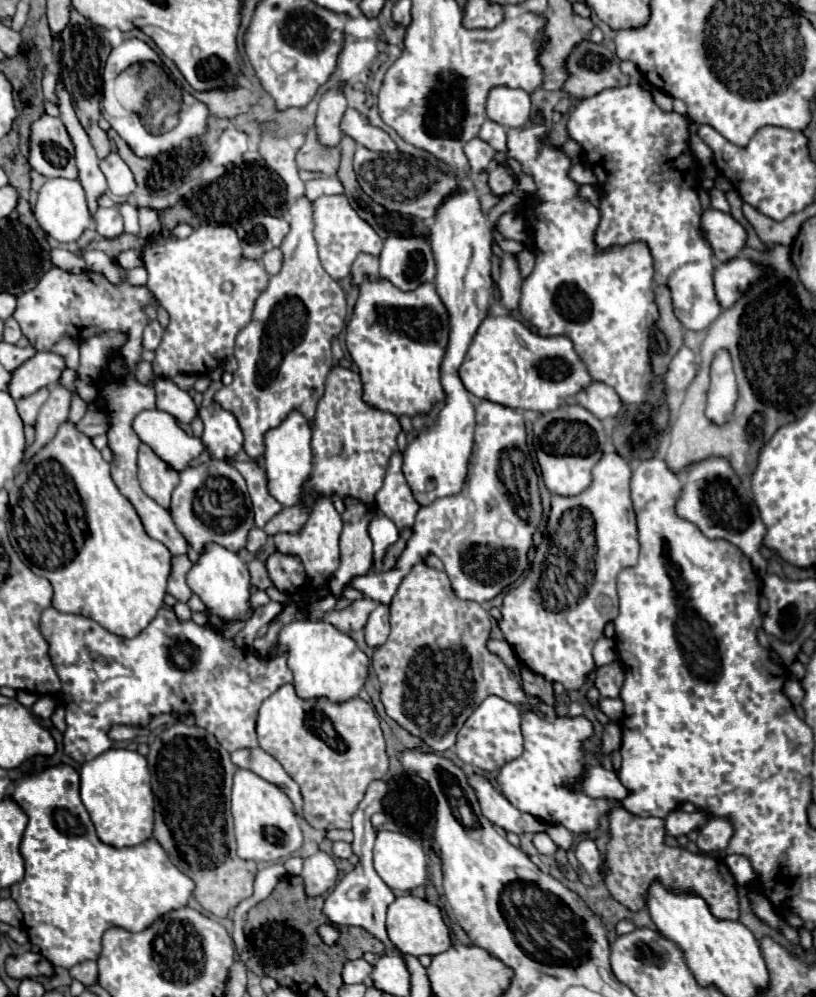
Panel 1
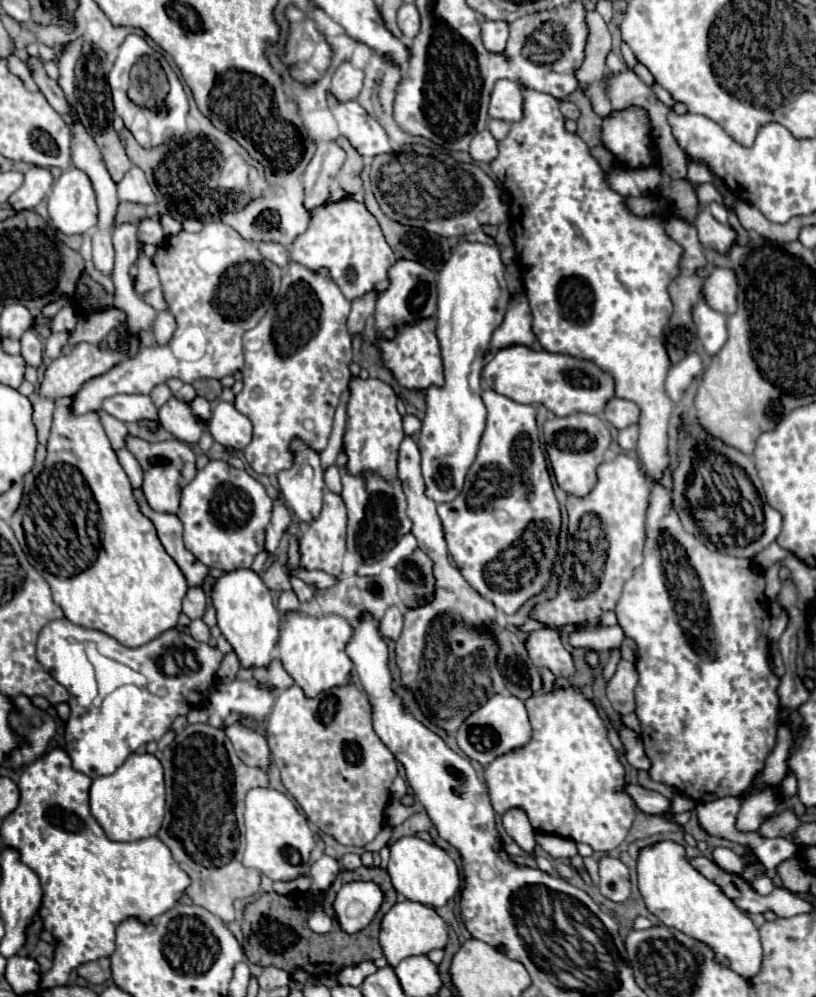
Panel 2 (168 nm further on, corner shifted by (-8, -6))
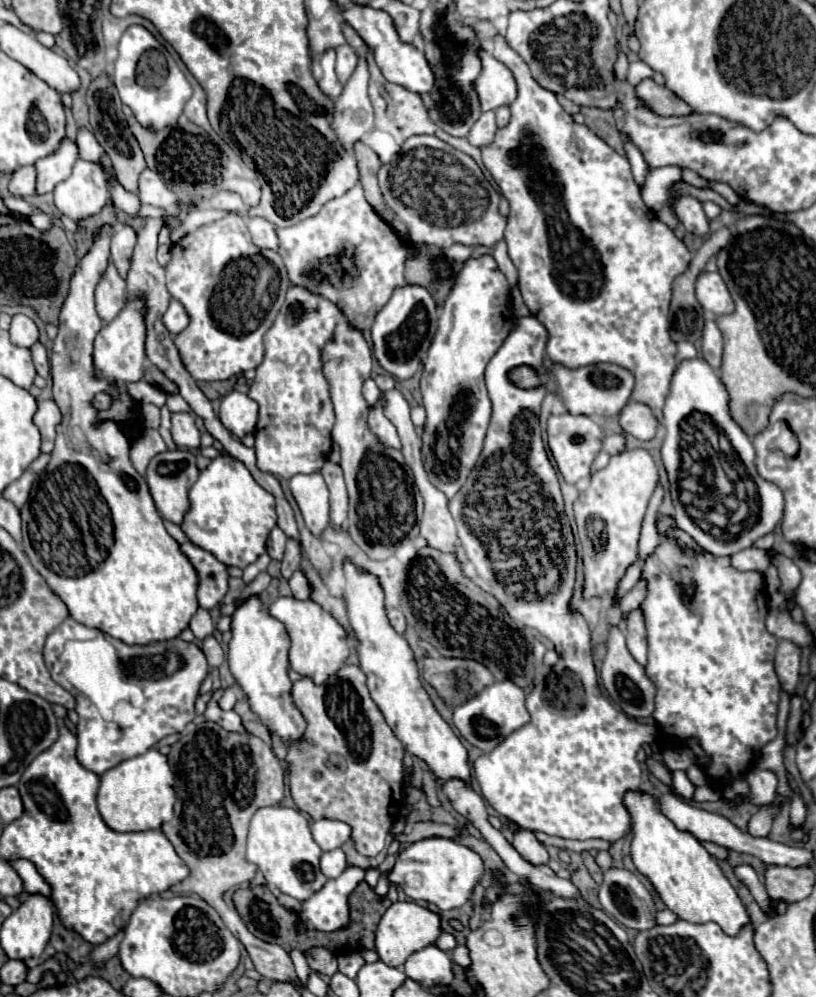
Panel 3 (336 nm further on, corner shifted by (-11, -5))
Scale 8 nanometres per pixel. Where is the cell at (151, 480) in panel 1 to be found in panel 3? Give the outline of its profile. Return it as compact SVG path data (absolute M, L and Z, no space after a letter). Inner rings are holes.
M185 449L165 451L165 453L159 453L159 455L155 455L151 459L145 479L147 479L153 501L155 501L157 509L159 509L159 513L163 515L163 519L167 519L167 521L171 521L175 525L181 525L183 515L189 509L187 491L197 481L197 477L199 477L199 469L195 465L195 455L191 451L185 451Z

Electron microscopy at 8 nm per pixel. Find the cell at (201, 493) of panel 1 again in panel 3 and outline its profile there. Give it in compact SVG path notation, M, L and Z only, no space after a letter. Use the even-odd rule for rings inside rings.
M219 455L211 459L211 463L199 473L199 479L189 489L189 511L183 519L183 533L195 543L197 547L213 553L221 563L227 567L241 567L245 569L249 563L253 563L259 555L265 553L265 543L271 533L271 529L277 525L277 513L275 513L275 497L265 491L249 473L249 469L231 455Z

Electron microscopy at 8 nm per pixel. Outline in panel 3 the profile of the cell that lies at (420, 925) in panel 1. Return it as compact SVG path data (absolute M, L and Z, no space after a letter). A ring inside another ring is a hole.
M391 903L383 913L377 933L375 933L375 951L379 959L389 967L401 967L407 957L415 951L421 951L427 945L433 945L441 933L441 917L417 903Z

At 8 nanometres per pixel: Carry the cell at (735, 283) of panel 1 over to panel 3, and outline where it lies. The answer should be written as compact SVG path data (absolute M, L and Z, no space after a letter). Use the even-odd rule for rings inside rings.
M703 271L697 277L695 293L697 293L697 301L701 303L701 307L707 313L725 315L725 313L731 313L735 309L733 299L731 299L731 295L729 295L729 291L727 291L719 273Z

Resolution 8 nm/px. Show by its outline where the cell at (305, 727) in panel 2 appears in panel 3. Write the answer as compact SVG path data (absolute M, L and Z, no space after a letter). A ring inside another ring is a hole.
M343 665L337 675L329 677L323 685L315 685L311 677L301 677L297 683L293 683L291 693L307 721L307 731L301 743L291 743L287 751L287 761L291 763L289 787L297 807L309 813L313 819L329 817L349 823L353 827L351 839L355 841L357 851L361 855L375 857L383 851L391 825L403 803L405 749L387 725L383 713L379 713L375 701L371 701L365 679L367 677L359 665Z

